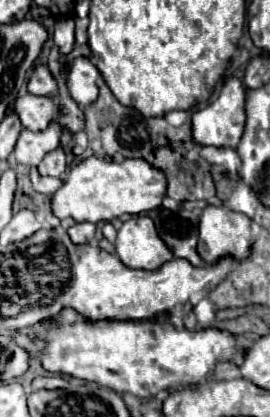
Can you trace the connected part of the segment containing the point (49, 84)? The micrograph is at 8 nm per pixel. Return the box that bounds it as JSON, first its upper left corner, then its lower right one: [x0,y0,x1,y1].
[28,65,58,95]

